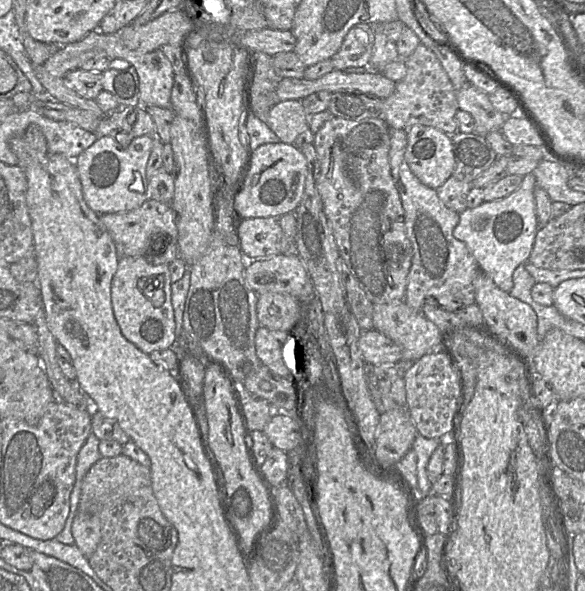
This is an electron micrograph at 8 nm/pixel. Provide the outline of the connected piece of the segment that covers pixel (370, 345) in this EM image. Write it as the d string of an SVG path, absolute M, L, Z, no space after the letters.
M374 329L362 331L358 346L365 363L396 366L402 361L402 350L399 345Z

